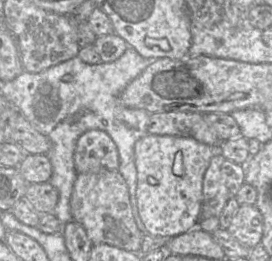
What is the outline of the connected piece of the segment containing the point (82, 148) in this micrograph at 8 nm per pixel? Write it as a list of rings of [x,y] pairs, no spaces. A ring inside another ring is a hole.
[[[88,130],[76,142],[74,166],[78,174],[103,169],[118,170],[119,154],[117,146],[105,131]]]

